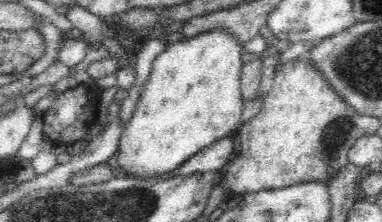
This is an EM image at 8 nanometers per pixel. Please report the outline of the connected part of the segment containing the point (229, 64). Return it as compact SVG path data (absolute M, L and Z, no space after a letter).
M212 27L212 29L206 31L206 33L196 33L196 35L192 35L192 37L184 38L172 45L167 45L166 49L162 51L162 54L156 56L156 59L152 61L152 69L150 69L146 87L138 100L133 116L123 127L119 148L115 154L118 165L120 165L123 171L133 175L133 177L146 177L146 179L148 177L162 175L162 173L168 173L168 171L180 167L180 165L187 159L190 159L192 155L198 153L198 151L202 151L205 147L212 145L215 141L226 136L234 135L237 128L240 126L240 115L242 115L242 105L244 105L241 94L241 69L244 65L242 62L243 53L243 47L240 46L240 43L238 43L238 40L233 36L233 33L227 29L222 29L221 27Z

